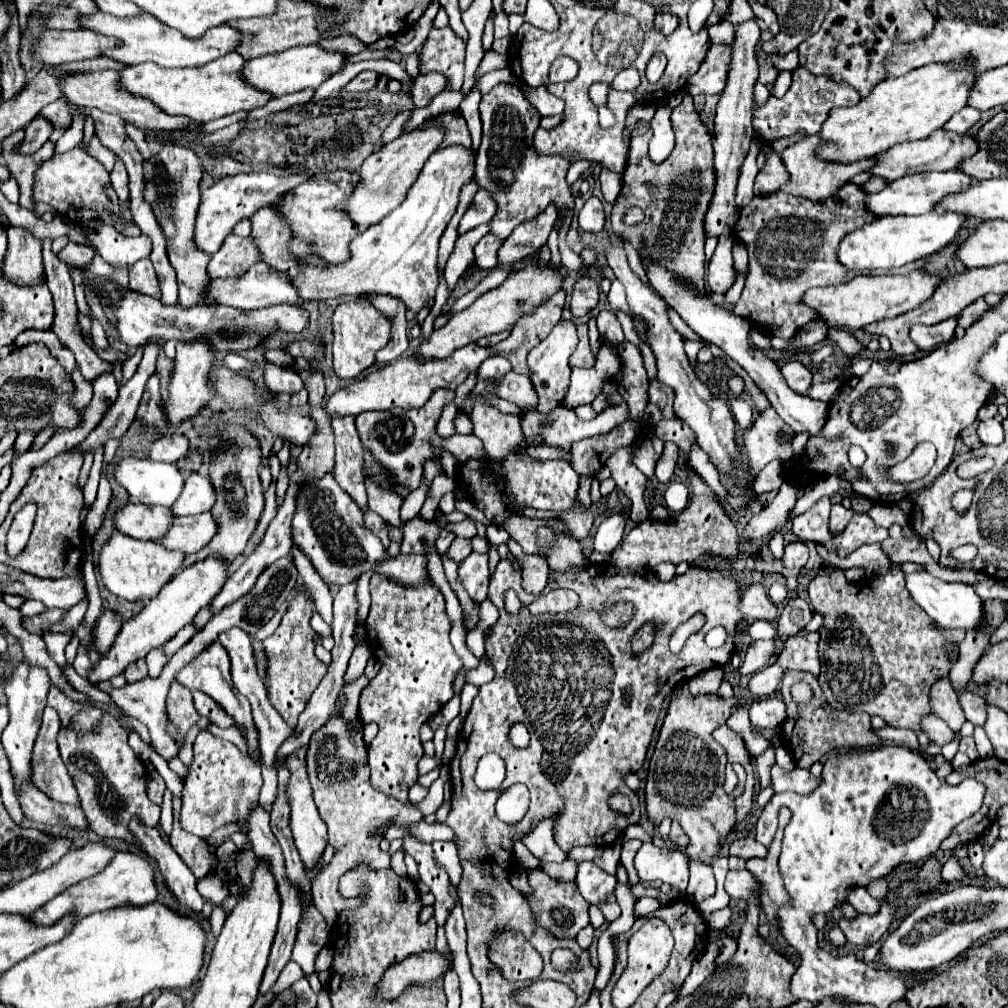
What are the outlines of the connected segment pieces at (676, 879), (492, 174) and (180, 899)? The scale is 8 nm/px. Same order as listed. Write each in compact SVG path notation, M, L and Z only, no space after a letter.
M643 843L643 847L635 855L635 869L637 869L641 881L657 881L657 879L661 879L663 883L671 885L673 889L679 889L679 891L687 889L689 859L679 849L673 849L673 847L655 847L653 843Z
M499 83L481 97L479 113L483 123L483 141L475 161L475 175L477 183L487 187L497 201L497 215L491 219L491 231L505 239L519 223L539 215L547 205L555 205L558 215L563 215L558 240L561 262L568 271L583 273L582 259L565 241L575 207L571 189L565 183L565 173L571 163L565 157L547 157L533 149L533 135L541 121L539 111L515 85Z
M133 819L129 827L133 829L133 833L143 843L147 855L157 861L159 871L161 871L161 875L165 879L165 885L175 895L179 907L191 909L195 913L201 913L203 897L199 895L199 891L195 887L197 879L189 871L189 867L181 861L181 857L173 851L173 847L167 841L161 839L159 829L143 827L141 821L137 821L137 819Z

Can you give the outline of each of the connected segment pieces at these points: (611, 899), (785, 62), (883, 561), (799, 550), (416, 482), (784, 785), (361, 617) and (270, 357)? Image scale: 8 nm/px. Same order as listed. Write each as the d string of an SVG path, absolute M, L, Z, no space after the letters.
M609 893L607 899L605 899L603 903L599 903L597 907L601 909L601 913L603 913L603 917L605 917L607 921L617 919L619 913L621 913L621 911L619 911L619 905L617 905L617 901L615 901L615 893Z
M793 50L786 54L787 59L773 59L773 63L775 63L775 67L779 69L779 71L790 71L792 72L797 67L799 67L799 57L798 51Z
M815 543L817 545L817 553L823 557L823 561L839 567L839 569L849 569L849 567L865 567L867 575L873 573L885 573L891 567L891 561L887 559L887 555L881 551L879 545L863 545L859 549L853 551L853 555L849 557L837 557L837 553L825 549L825 545Z
M795 541L795 543L789 543L785 547L785 557L783 557L783 565L787 569L795 567L795 569L801 569L805 563L807 563L807 547L801 543L801 541Z
M439 389L433 393L433 397L419 409L395 409L395 411L367 411L357 417L357 431L361 437L361 443L367 451L373 453L373 457L389 469L391 475L397 477L399 485L405 485L407 489L417 489L421 485L421 471L423 463L431 459L433 445L439 449L451 449L451 453L459 461L469 461L469 457L483 457L485 449L481 439L477 437L449 437L441 439L435 433L435 423L441 415L443 405L451 403L455 397L449 389Z
M777 763L771 767L771 779L775 791L793 791L799 795L813 793L821 783L821 777L813 777L809 769L795 767L793 771L783 773L783 769Z
M374 569L369 570L360 576L357 584L356 597L359 603L359 609L357 610L357 624L365 622L369 608L371 604L371 595L369 591L369 582L374 575Z
M266 348L264 350L264 356L268 361L274 362L278 365L291 365L294 361L294 359L286 355L282 350L277 350L277 349L270 349Z

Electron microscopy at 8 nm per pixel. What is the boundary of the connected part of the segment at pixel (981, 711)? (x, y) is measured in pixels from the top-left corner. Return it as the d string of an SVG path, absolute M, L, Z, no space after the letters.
M969 691L959 693L959 703L963 705L967 721L971 721L973 725L981 725L981 727L985 725L985 721L987 721L987 705L977 693L969 693Z

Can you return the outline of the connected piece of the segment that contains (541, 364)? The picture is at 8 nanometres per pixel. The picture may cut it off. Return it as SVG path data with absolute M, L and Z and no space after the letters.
M559 321L549 337L541 341L535 349L529 351L527 355L527 367L529 367L529 379L533 383L533 389L537 391L539 403L533 409L521 409L521 413L529 411L539 411L539 413L549 413L549 409L557 409L557 405L563 405L563 399L569 391L569 357L577 347L577 329L573 321Z

